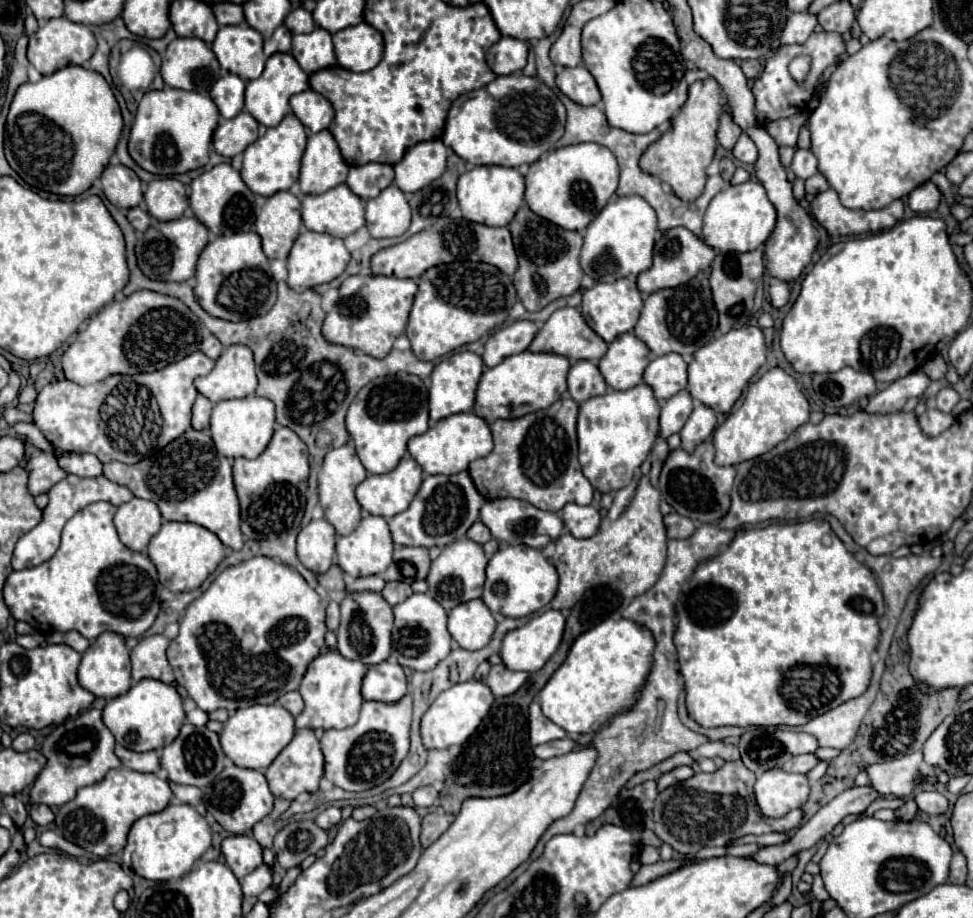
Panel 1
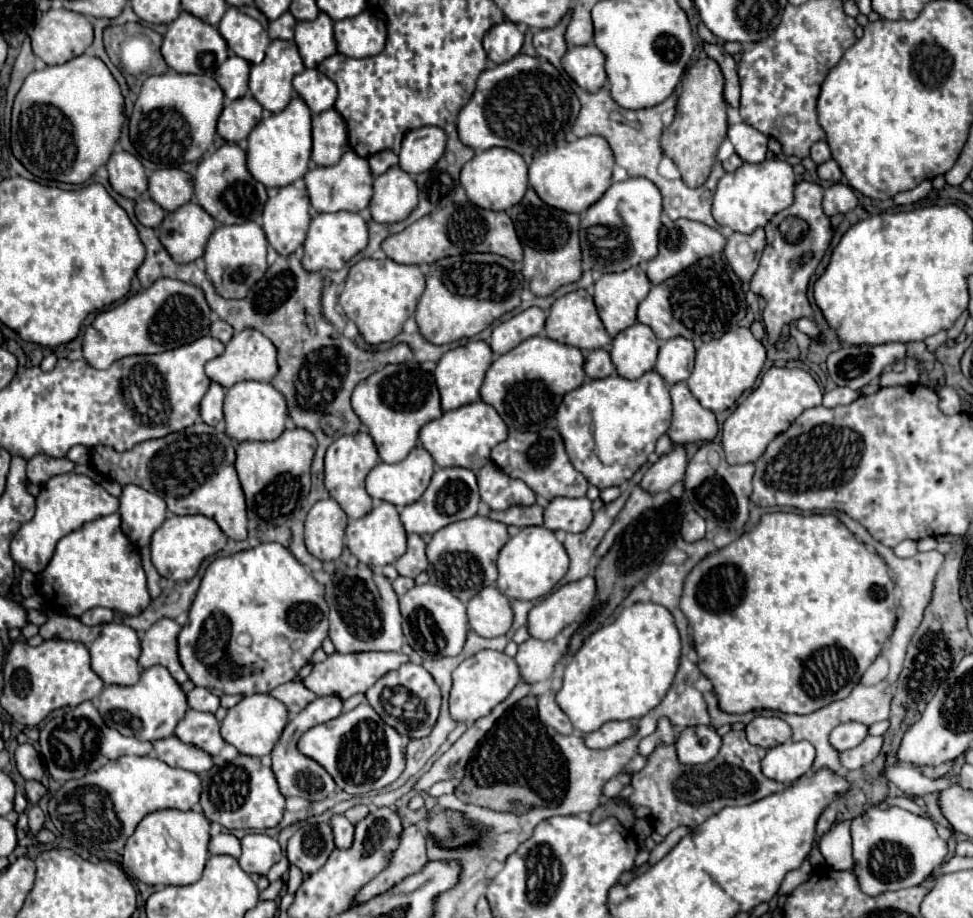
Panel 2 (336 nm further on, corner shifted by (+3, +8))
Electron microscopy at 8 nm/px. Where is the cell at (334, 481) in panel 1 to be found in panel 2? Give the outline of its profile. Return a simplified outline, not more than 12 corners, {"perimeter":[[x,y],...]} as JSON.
{"perimeter":[[367,429],[325,455],[325,487],[359,519],[373,509],[367,473],[379,463]]}

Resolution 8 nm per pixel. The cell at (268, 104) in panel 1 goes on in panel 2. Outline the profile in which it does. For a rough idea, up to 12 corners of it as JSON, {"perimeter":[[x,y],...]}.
{"perimeter":[[275,39],[249,89],[277,113],[293,97],[293,77],[305,69],[295,41]]}

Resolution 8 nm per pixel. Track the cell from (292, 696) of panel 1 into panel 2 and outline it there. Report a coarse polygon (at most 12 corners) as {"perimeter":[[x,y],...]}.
{"perimeter":[[283,683],[269,695],[295,717],[317,697],[303,683]]}

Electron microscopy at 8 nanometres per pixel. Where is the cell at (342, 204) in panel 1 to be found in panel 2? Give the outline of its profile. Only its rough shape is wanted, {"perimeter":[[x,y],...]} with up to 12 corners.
{"perimeter":[[347,151],[305,175],[319,213],[361,211],[373,197],[369,161]]}

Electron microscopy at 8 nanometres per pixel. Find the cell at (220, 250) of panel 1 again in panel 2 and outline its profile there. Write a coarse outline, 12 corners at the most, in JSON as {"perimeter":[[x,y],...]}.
{"perimeter":[[253,221],[219,225],[207,275],[243,299],[267,271],[267,235]]}

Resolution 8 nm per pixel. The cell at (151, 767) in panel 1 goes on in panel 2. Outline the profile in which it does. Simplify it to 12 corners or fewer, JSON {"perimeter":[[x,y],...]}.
{"perimeter":[[175,735],[155,741],[155,755],[171,767],[203,773],[213,757]]}

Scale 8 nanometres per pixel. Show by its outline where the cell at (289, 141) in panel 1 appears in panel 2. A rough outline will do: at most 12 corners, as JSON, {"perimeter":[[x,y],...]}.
{"perimeter":[[301,97],[249,135],[247,167],[265,187],[307,173],[311,111]]}

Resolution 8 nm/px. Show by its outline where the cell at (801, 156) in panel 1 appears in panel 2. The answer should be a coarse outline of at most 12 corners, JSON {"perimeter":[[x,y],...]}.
{"perimeter":[[827,141],[811,147],[811,159],[817,165],[831,159]]}

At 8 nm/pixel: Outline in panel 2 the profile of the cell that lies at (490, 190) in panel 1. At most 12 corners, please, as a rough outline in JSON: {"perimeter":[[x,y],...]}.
{"perimeter":[[505,147],[477,151],[461,171],[475,205],[505,211],[529,187],[527,163]]}

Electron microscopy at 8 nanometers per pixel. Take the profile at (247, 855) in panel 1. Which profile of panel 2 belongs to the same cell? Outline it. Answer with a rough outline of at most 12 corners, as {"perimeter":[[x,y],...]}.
{"perimeter":[[263,833],[241,839],[239,865],[265,875],[283,853],[277,839]]}

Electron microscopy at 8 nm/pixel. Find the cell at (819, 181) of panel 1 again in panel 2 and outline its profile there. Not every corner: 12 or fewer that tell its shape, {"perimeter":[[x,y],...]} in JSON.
{"perimeter":[[837,161],[821,163],[817,173],[823,181],[839,183],[843,179]]}

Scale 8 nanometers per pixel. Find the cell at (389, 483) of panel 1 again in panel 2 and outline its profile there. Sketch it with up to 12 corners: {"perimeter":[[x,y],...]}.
{"perimeter":[[417,443],[407,459],[367,475],[373,499],[405,507],[427,489],[435,461]]}

